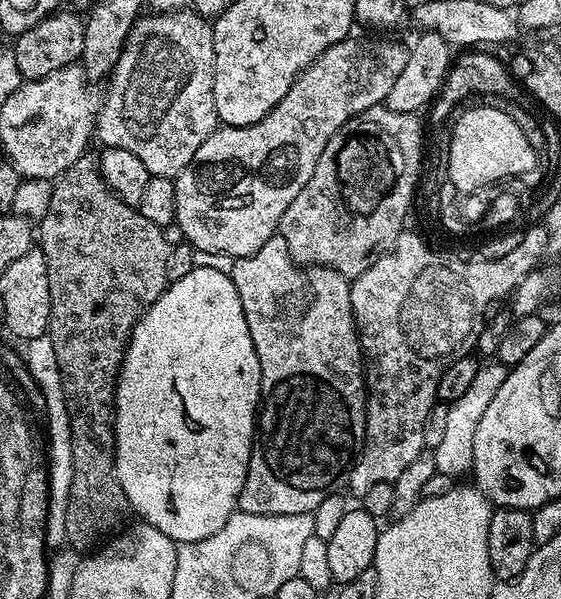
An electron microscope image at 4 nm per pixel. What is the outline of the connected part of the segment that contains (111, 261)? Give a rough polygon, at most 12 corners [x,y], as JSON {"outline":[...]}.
{"outline":[[92,153],[53,182],[39,248],[71,424],[65,540],[131,507],[115,396],[171,242]]}

